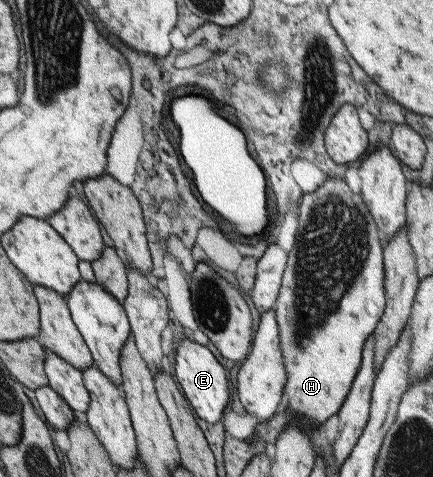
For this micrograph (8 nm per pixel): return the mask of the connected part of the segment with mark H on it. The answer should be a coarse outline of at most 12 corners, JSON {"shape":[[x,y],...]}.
{"shape":[[360,193],[298,207],[275,300],[287,408],[339,412],[385,307]]}

